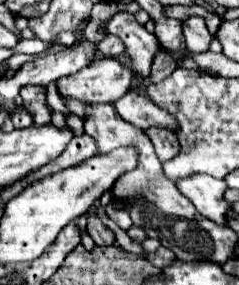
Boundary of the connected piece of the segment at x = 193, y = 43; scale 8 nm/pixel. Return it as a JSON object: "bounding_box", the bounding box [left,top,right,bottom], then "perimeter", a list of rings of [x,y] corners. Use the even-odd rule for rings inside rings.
{"bounding_box":[183,17,213,53],"perimeter":[[[187,17],[183,21],[183,35],[185,35],[187,49],[193,53],[207,51],[209,43],[213,39],[213,35],[209,33],[209,29],[201,17]]]}

